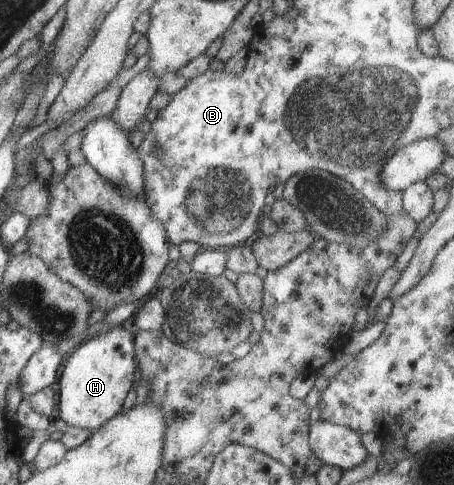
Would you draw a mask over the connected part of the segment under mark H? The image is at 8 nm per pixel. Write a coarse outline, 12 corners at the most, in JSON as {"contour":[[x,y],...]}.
{"contour":[[123,325],[64,362],[55,417],[97,431],[137,383]]}

